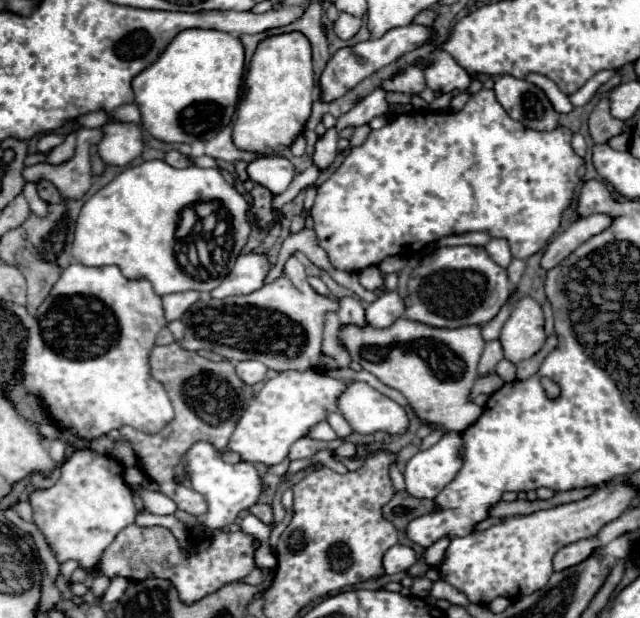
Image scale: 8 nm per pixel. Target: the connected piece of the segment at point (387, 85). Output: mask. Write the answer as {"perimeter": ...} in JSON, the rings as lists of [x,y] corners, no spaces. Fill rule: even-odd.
{"perimeter":[[[408,66],[404,74],[396,76],[394,80],[384,80],[382,82],[384,90],[392,92],[404,92],[404,94],[420,94],[426,88],[426,78],[424,72],[416,66]]]}

